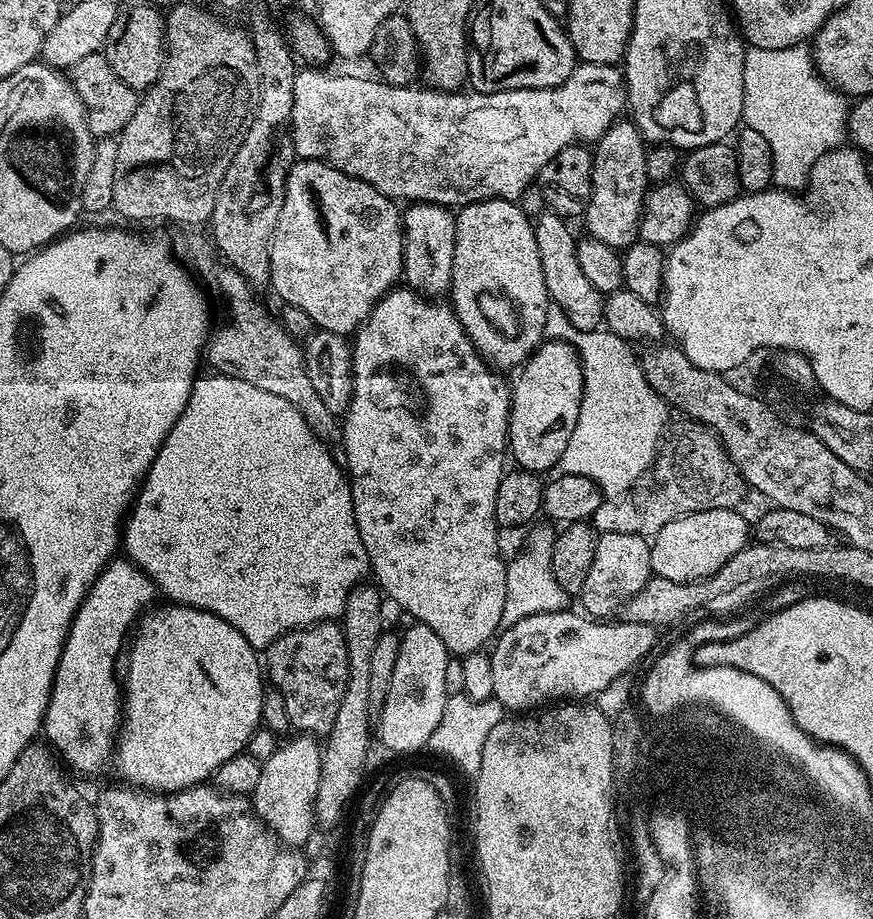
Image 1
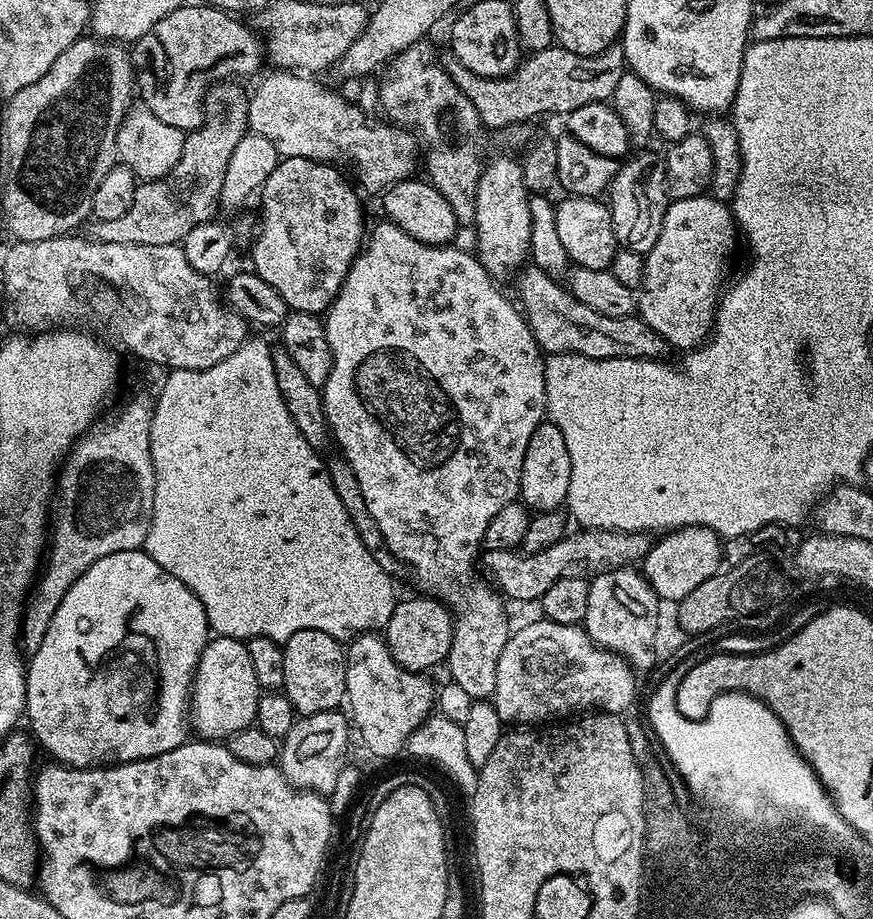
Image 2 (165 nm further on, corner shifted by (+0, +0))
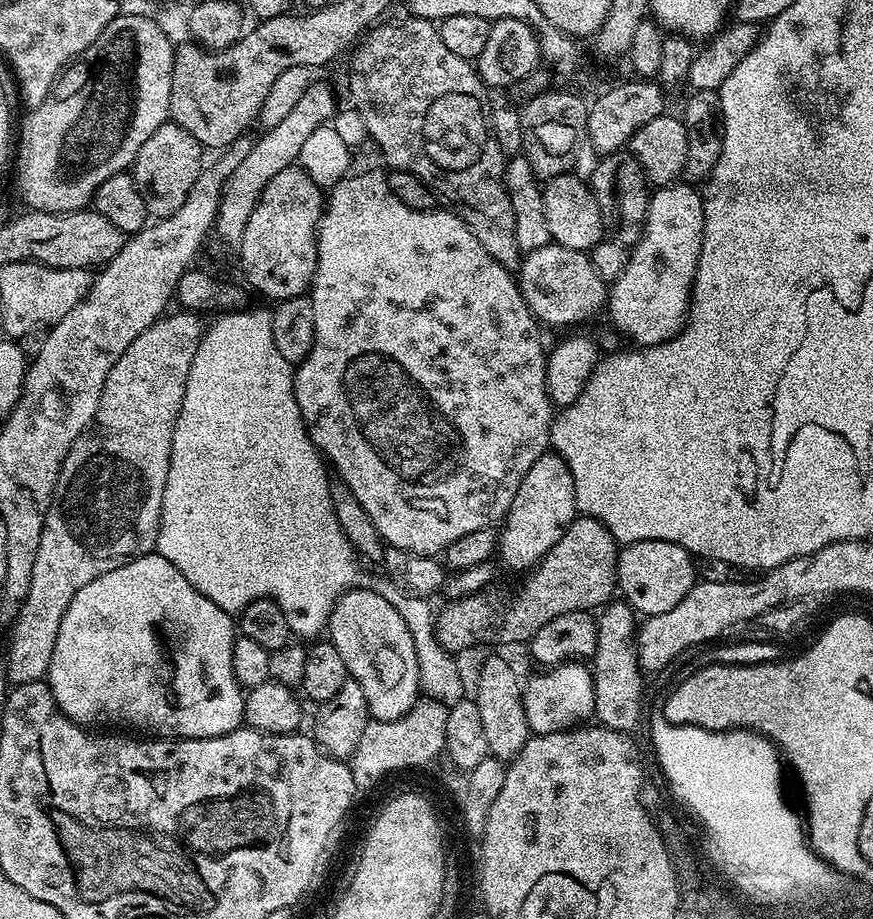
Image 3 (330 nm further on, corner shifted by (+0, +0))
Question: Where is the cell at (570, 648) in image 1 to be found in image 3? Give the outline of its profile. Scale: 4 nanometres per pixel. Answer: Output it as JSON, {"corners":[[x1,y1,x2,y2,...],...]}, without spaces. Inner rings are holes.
{"corners":[[580,662,555,665,544,674,534,677,523,687,523,710,526,712,529,731,544,735,568,731,584,722,584,712,596,706,596,691,593,688,593,673]]}

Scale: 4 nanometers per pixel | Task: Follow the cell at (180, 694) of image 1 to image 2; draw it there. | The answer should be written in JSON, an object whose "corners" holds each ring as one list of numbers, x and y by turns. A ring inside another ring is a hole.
{"corners":[[216,636,209,639,202,650,200,661,196,667,196,677,192,679,192,699,190,701,190,728,197,737,213,742,227,741,238,730,253,727,258,710,258,702,262,689,258,686,258,678,254,678,254,662,250,662,247,643,243,640]]}

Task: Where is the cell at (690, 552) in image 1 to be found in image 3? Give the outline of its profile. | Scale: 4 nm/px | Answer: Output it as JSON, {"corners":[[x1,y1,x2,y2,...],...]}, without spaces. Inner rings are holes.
{"corners":[[639,540,619,549,616,582,619,595,633,612,644,618,666,614,666,610,674,610,674,606,678,606,678,602,682,602,698,582,697,561,691,552,674,542]]}

